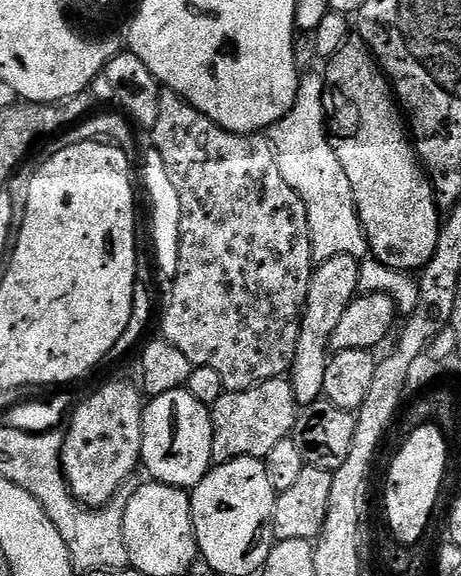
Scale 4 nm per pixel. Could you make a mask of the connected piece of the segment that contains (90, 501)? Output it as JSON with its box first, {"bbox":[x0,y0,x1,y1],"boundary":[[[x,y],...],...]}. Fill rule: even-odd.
{"bbox":[64,380,147,508],"boundary":[[[118,380],[115,384],[104,385],[95,396],[88,397],[75,412],[73,409],[72,415],[68,420],[70,429],[65,429],[64,432],[64,471],[66,479],[70,482],[70,487],[74,490],[75,496],[77,496],[87,508],[104,508],[113,505],[115,503],[114,495],[125,486],[126,479],[128,479],[137,468],[140,468],[142,464],[142,439],[144,438],[144,410],[146,409],[146,405],[147,401],[144,399],[144,393],[137,383],[125,384],[124,381]]]}

